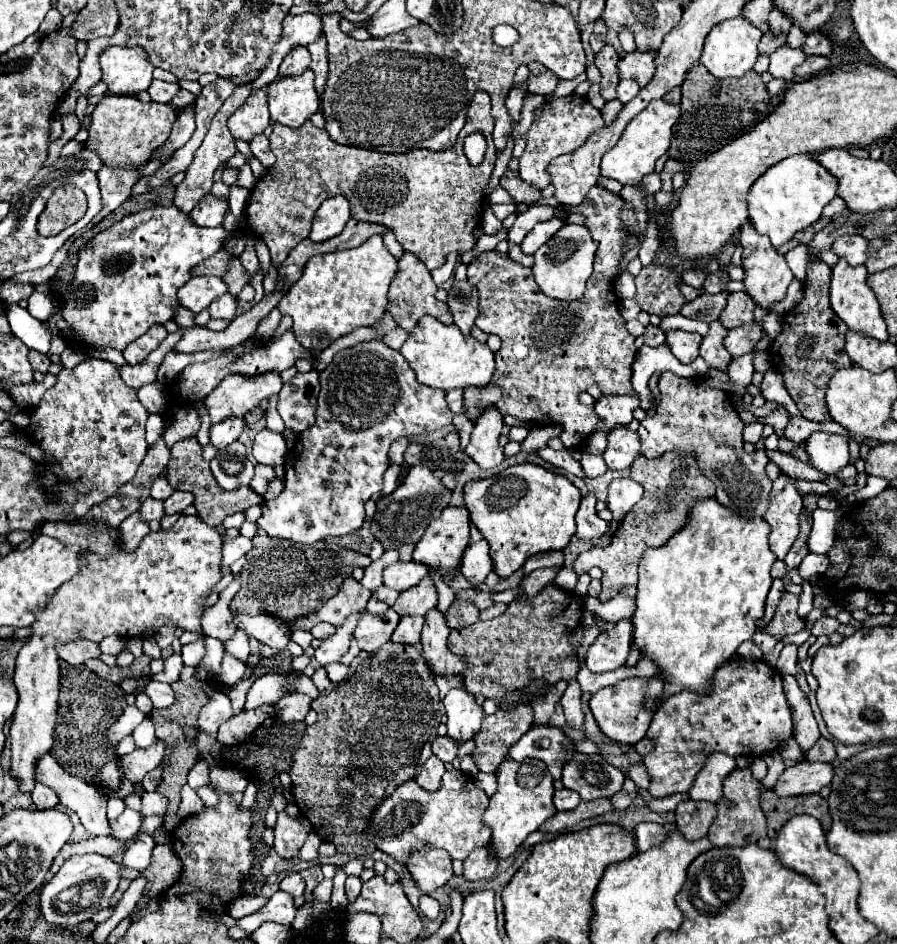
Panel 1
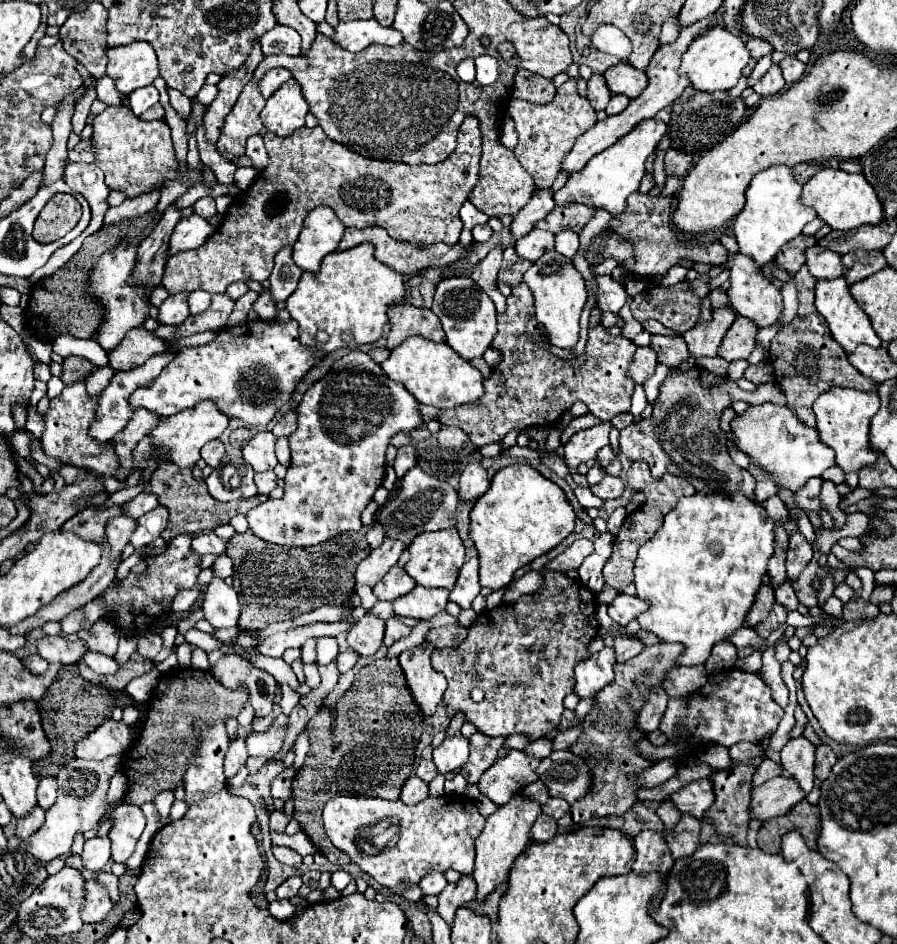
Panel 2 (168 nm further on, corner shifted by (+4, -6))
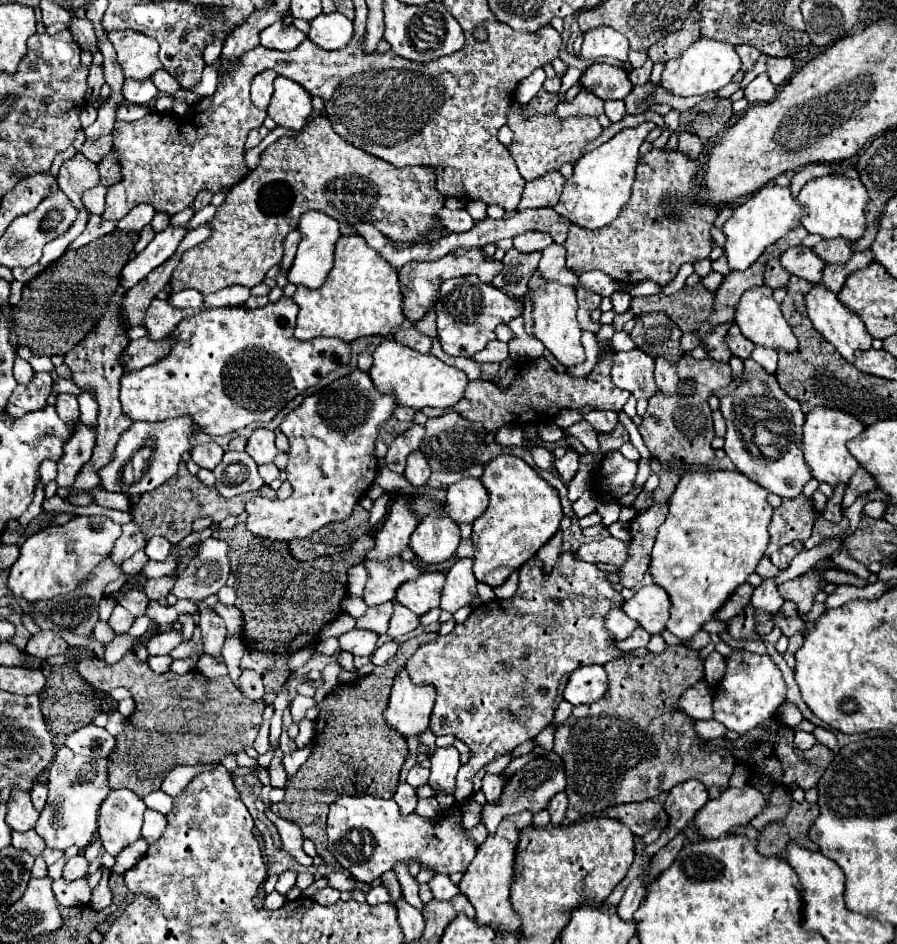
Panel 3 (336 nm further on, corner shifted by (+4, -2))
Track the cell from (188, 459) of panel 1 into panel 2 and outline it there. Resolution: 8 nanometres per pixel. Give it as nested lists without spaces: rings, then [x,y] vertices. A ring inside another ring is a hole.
[[[160,461],[158,469],[152,473],[150,477],[150,493],[154,493],[158,497],[158,503],[162,507],[168,509],[168,527],[162,533],[162,537],[166,541],[170,541],[170,537],[174,535],[182,535],[182,533],[210,533],[214,531],[218,525],[230,523],[232,515],[238,513],[246,513],[248,509],[256,507],[258,503],[262,503],[266,499],[265,494],[257,494],[252,499],[238,499],[232,503],[220,503],[214,501],[206,489],[204,481],[196,481],[192,477],[192,469],[178,469],[174,463],[170,461]]]

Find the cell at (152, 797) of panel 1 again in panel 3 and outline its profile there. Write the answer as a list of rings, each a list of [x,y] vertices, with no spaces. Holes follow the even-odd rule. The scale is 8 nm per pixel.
[[[216,763],[200,765],[200,767],[180,765],[180,767],[172,769],[172,771],[168,773],[168,777],[164,777],[164,781],[162,781],[162,791],[168,793],[168,795],[172,795],[172,797],[180,795],[180,793],[186,789],[188,781],[192,781],[192,777],[194,777],[196,773],[200,773],[200,769],[212,769],[212,765],[216,765]]]

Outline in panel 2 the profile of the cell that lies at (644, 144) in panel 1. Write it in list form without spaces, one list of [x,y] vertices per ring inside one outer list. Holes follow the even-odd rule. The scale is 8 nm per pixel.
[[[646,119],[628,135],[624,135],[616,145],[604,149],[602,153],[594,155],[580,173],[572,173],[566,185],[554,193],[556,205],[568,203],[582,203],[592,209],[606,209],[612,215],[620,215],[626,209],[626,199],[630,193],[638,191],[640,181],[646,173],[644,161],[650,153],[654,153],[656,145],[660,143],[662,135],[666,133],[666,125],[662,121]]]

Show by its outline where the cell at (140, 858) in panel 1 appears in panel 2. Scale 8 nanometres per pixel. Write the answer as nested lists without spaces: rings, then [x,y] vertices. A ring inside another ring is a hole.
[[[120,803],[112,809],[112,827],[108,837],[112,841],[112,859],[116,863],[124,863],[132,853],[134,847],[146,827],[146,817],[138,805]]]

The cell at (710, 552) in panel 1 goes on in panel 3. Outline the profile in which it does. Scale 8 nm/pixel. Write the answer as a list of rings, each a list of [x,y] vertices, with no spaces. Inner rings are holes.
[[[736,471],[686,473],[686,475],[680,479],[676,491],[672,493],[672,497],[670,497],[670,501],[668,501],[668,503],[670,503],[668,517],[666,517],[666,521],[658,527],[658,535],[656,535],[656,541],[654,541],[654,549],[652,549],[652,553],[650,553],[650,575],[652,575],[652,579],[654,579],[654,585],[658,585],[658,587],[662,587],[666,593],[670,593],[670,603],[672,603],[672,607],[670,607],[670,619],[668,619],[668,623],[666,623],[666,629],[668,629],[670,633],[674,633],[680,641],[688,641],[688,643],[690,643],[692,637],[704,627],[704,623],[714,619],[716,611],[728,601],[728,597],[736,591],[736,587],[740,587],[742,583],[748,581],[748,577],[754,573],[754,569],[758,567],[760,559],[764,557],[764,551],[766,551],[766,547],[768,547],[768,543],[770,543],[768,525],[772,523],[772,507],[768,505],[766,495],[768,495],[768,491],[766,491],[764,487],[760,487],[758,483],[750,481],[746,475],[736,473]]]

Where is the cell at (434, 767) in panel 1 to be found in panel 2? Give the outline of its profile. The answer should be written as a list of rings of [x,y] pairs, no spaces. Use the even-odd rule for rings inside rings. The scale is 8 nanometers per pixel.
[[[408,777],[408,781],[404,783],[404,789],[400,791],[400,801],[404,805],[416,805],[420,801],[424,801],[428,797],[428,783],[424,783],[418,777]]]

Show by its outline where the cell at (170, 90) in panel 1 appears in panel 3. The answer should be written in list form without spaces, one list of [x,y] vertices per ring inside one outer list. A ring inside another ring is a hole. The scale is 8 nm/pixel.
[[[150,79],[148,81],[124,81],[122,93],[124,93],[124,99],[128,103],[146,105],[146,103],[150,103],[156,97],[158,89],[152,85]]]

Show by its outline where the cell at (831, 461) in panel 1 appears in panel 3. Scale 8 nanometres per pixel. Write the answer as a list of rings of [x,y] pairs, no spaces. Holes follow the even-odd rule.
[[[754,359],[744,361],[744,375],[748,379],[738,391],[720,399],[720,411],[728,427],[724,451],[748,479],[760,483],[770,493],[792,499],[800,495],[812,479],[812,471],[802,453],[802,427],[806,417],[800,403],[788,397],[788,393],[778,387],[776,377],[768,375]]]

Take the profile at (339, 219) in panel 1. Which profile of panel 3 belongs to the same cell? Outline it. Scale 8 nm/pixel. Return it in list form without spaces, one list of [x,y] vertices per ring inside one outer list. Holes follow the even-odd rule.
[[[306,211],[298,223],[298,231],[302,235],[300,245],[298,245],[298,253],[296,253],[296,261],[288,273],[288,281],[294,285],[306,285],[310,289],[316,289],[322,285],[322,281],[328,277],[330,269],[332,269],[332,259],[334,259],[334,247],[336,241],[342,237],[340,233],[340,225],[336,219],[328,217],[322,211]]]

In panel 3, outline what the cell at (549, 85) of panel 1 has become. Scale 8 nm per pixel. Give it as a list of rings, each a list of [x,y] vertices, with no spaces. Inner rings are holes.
[[[542,89],[528,105],[528,113],[552,113],[556,111],[556,105],[558,105],[558,93],[548,93],[546,89]]]

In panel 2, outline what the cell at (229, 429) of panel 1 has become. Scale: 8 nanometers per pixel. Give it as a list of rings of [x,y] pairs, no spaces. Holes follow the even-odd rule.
[[[214,439],[214,441],[208,441],[204,447],[202,447],[202,459],[212,467],[220,467],[222,465],[222,457],[224,457],[224,445],[220,439]]]

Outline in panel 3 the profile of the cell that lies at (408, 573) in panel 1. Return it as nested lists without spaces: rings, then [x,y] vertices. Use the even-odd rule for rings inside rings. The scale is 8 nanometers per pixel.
[[[394,557],[392,561],[364,561],[368,569],[368,583],[364,589],[364,601],[366,605],[380,605],[394,599],[396,589],[422,575],[418,567],[414,567],[408,561],[402,561],[400,557]]]

